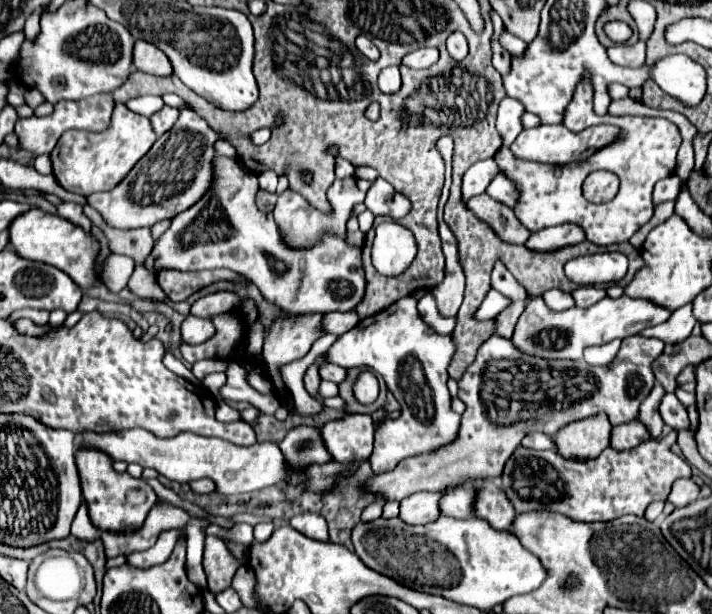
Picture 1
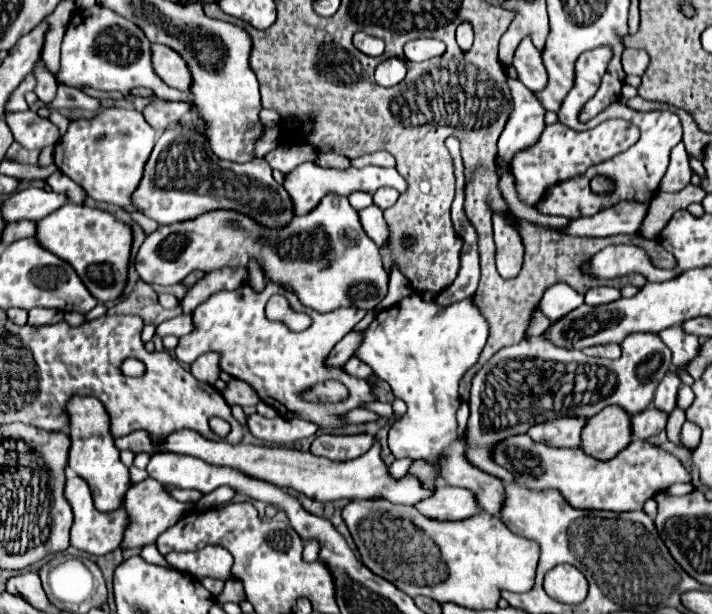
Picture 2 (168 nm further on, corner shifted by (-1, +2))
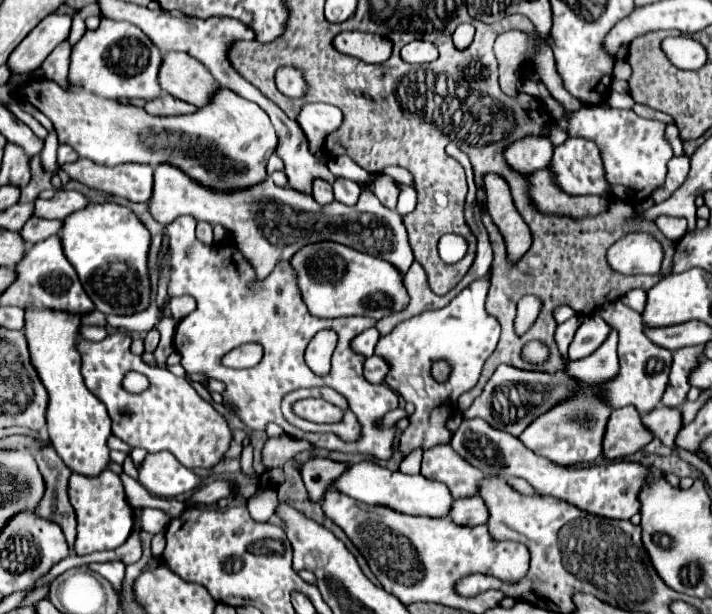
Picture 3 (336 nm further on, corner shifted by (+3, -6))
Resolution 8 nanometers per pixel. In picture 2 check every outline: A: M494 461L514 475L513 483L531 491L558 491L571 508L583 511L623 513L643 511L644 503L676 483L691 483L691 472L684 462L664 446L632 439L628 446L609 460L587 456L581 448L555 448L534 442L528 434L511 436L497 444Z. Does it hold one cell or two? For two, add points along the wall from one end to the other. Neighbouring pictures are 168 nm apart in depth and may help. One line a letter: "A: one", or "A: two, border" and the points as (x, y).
A: one

